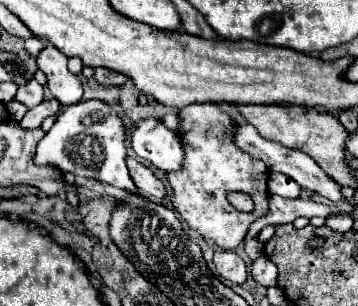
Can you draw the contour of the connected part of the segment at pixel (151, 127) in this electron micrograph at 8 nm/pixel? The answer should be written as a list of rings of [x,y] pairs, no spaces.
[[[145,119],[133,125],[131,145],[137,157],[153,163],[157,169],[171,173],[183,167],[183,145],[179,135],[169,131],[157,119]]]

